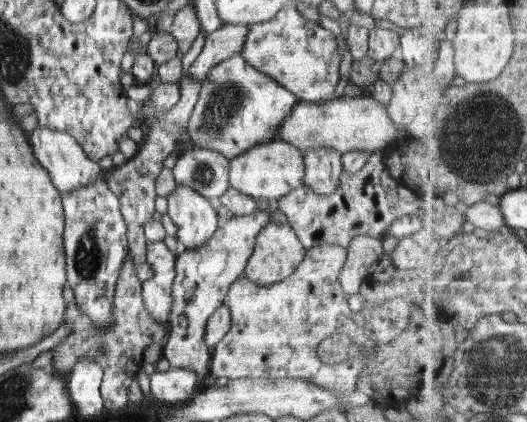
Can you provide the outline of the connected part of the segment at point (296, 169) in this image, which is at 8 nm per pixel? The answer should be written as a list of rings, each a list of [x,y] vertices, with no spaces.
[[[276,140],[256,145],[229,162],[230,187],[256,200],[281,200],[290,191],[304,185],[303,154],[288,141]]]

